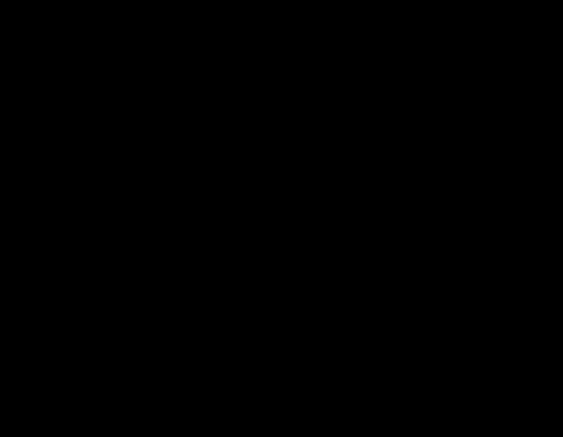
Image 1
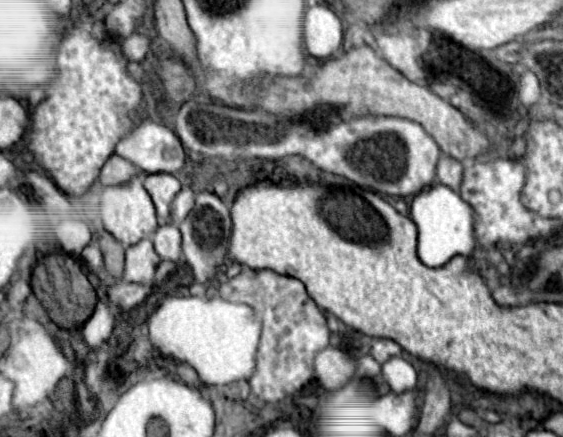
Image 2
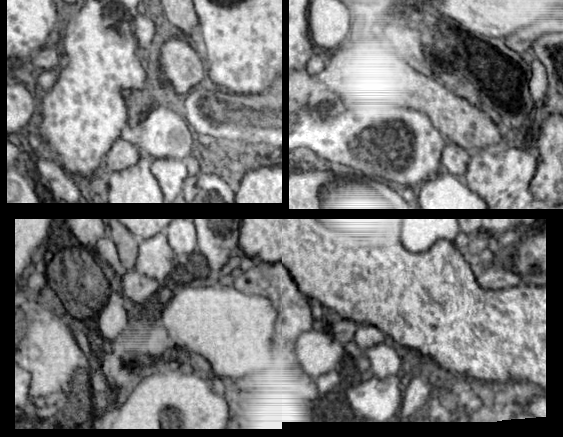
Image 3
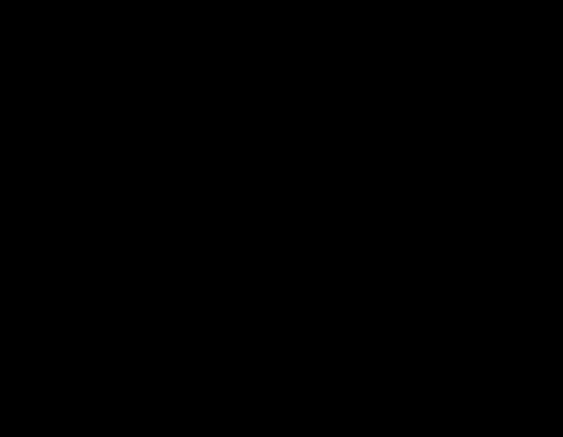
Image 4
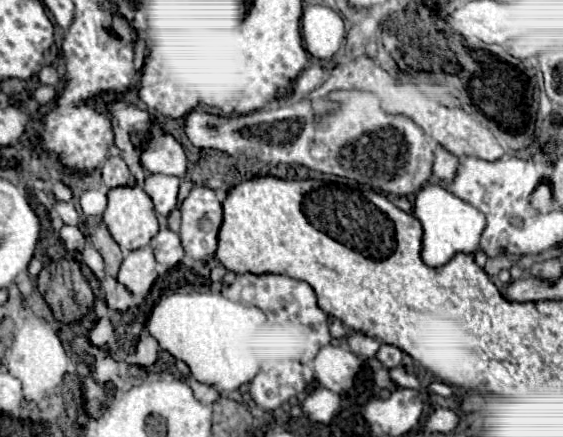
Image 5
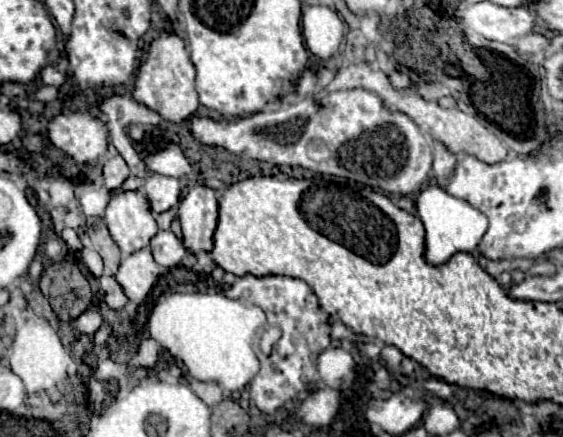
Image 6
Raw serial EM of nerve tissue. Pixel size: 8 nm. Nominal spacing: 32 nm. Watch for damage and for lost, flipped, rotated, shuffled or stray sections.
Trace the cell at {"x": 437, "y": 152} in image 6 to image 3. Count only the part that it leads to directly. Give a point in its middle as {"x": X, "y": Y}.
{"x": 455, "y": 159}

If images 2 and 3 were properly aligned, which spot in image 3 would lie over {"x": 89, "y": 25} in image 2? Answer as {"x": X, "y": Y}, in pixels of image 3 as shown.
{"x": 96, "y": 9}

